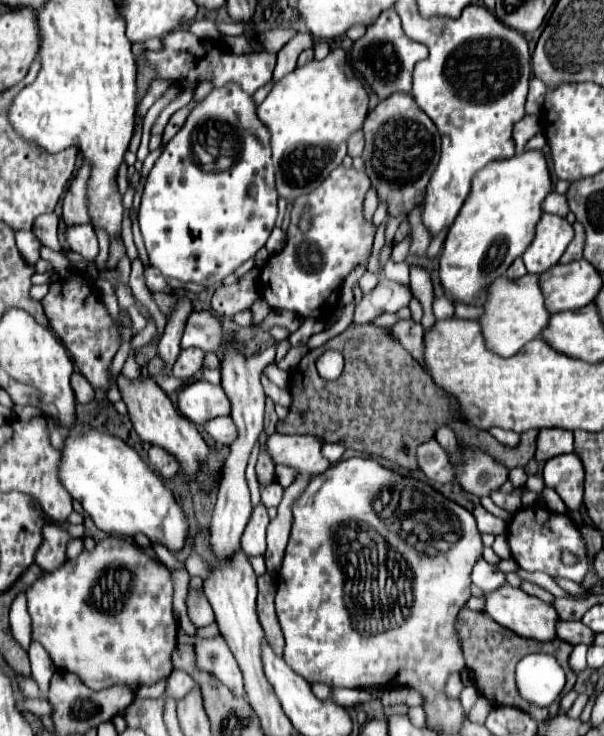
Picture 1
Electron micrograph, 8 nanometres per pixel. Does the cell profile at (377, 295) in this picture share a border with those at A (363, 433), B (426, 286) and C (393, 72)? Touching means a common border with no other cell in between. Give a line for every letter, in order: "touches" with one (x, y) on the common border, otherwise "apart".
A: touches (360, 323)
B: touches (410, 290)
C: apart

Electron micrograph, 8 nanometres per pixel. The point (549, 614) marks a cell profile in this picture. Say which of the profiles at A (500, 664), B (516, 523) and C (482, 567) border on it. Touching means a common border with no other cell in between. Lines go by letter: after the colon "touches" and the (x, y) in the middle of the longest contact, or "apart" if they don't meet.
A: touches (506, 627)
B: apart
C: touches (495, 590)

